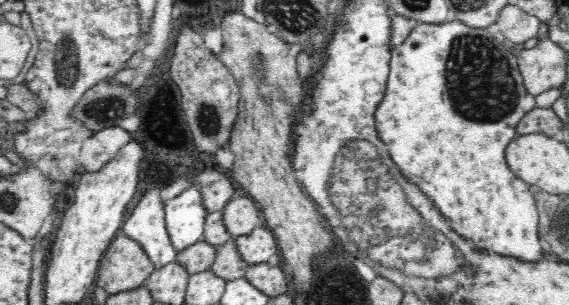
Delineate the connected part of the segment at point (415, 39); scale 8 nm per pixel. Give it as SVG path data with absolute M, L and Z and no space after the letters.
M457 20L441 25L417 25L409 39L405 40L400 48L391 53L385 96L377 104L377 110L373 112L375 132L377 132L379 140L387 146L389 158L397 164L397 170L401 172L401 176L407 178L409 184L417 186L419 192L423 192L435 204L435 208L449 222L453 232L459 238L463 238L465 242L469 242L475 252L487 250L487 252L493 252L497 256L515 258L519 262L541 262L543 256L551 256L543 243L543 238L539 237L539 215L536 200L530 189L531 186L509 169L504 154L505 146L515 137L515 125L524 117L524 114L537 108L535 97L527 91L523 75L519 70L516 52L505 47L502 38L493 37L487 29L473 29Z

